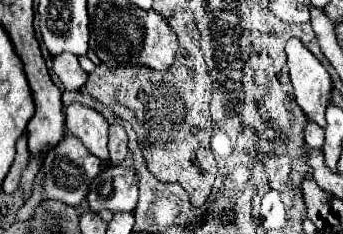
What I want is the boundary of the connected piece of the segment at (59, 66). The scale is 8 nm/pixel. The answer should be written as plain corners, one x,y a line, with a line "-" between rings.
73,53
55,55
53,57
53,71
61,79
63,87
69,91
79,91
87,81
87,73
81,69
81,65

